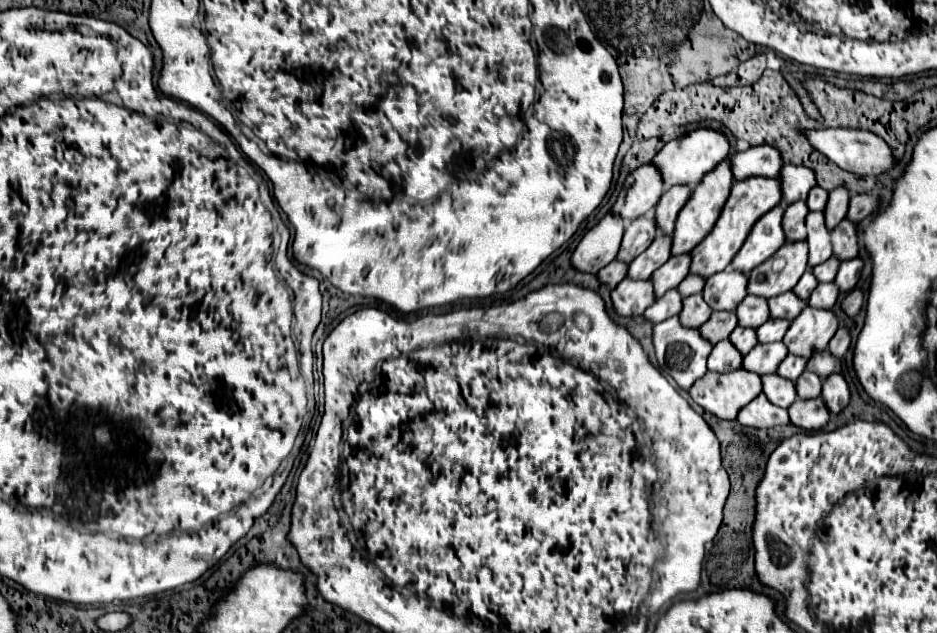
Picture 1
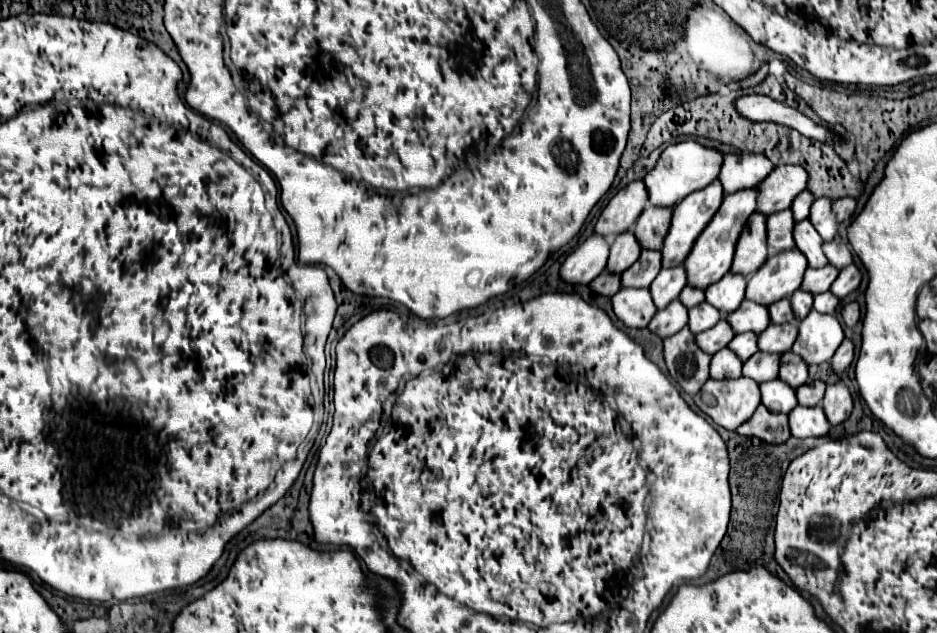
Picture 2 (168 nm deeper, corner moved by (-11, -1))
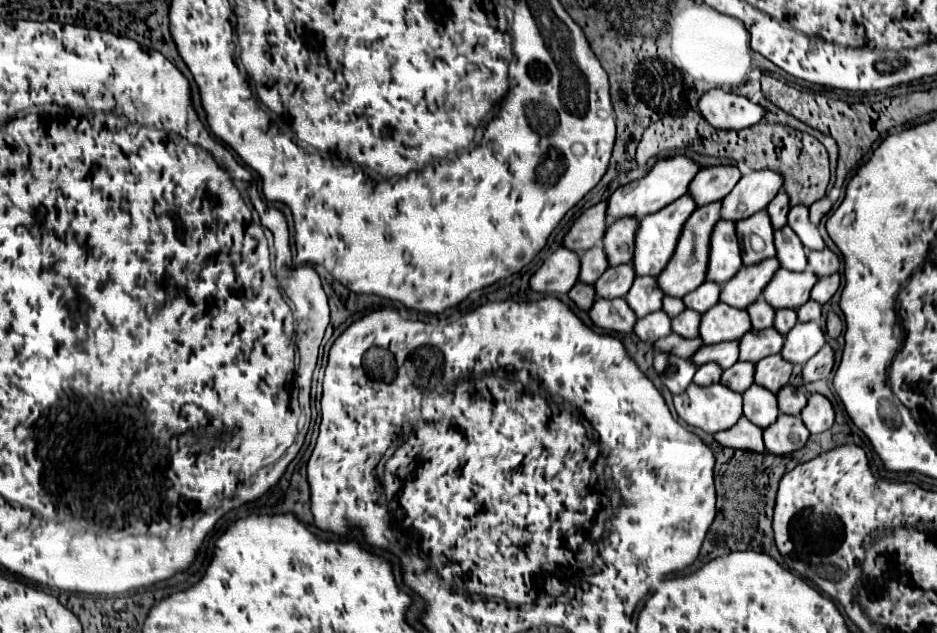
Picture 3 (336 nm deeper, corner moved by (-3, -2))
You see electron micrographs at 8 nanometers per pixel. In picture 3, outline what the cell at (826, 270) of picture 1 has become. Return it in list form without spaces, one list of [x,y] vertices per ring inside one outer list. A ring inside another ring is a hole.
[[[778,269],[776,275],[772,277],[772,283],[764,289],[764,299],[774,307],[774,309],[798,309],[810,299],[812,287],[818,283],[818,275],[812,271],[788,271],[788,269]]]

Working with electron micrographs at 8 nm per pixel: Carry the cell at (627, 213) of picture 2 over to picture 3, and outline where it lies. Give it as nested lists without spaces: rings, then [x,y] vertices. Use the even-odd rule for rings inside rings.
[[[600,201],[594,207],[586,209],[568,235],[564,237],[564,247],[576,251],[578,255],[586,253],[590,247],[596,247],[602,243],[604,233],[606,233],[606,211],[608,211],[608,201]]]

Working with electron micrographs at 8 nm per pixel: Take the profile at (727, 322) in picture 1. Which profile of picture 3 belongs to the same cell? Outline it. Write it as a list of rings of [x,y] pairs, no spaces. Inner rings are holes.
[[[672,333],[672,335],[656,341],[654,347],[656,347],[656,351],[668,351],[668,353],[674,353],[674,355],[690,359],[700,347],[704,347],[704,341],[700,337],[696,337],[696,339],[684,339],[678,333]]]

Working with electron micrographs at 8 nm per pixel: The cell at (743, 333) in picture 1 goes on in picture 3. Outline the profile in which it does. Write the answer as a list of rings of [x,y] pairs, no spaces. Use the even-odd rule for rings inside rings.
[[[724,341],[724,343],[704,345],[704,347],[692,357],[692,361],[694,361],[698,367],[704,365],[704,363],[716,361],[722,369],[728,369],[728,367],[732,367],[732,365],[738,361],[738,353],[740,353],[738,341]]]

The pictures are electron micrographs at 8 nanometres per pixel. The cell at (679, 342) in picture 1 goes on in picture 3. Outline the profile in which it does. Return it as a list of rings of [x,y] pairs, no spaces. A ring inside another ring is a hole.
[[[656,353],[654,369],[660,373],[662,383],[676,395],[682,393],[694,379],[696,365],[690,359],[682,359],[672,353]]]

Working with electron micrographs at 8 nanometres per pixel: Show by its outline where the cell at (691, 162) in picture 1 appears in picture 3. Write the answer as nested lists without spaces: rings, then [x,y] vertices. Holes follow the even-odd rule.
[[[672,155],[672,157],[658,159],[644,179],[622,185],[610,195],[610,199],[608,199],[608,217],[618,219],[618,217],[632,215],[632,217],[644,219],[646,215],[652,215],[652,213],[664,209],[666,205],[670,205],[672,201],[676,201],[678,197],[688,193],[688,187],[690,187],[692,179],[696,177],[696,173],[700,169],[702,167],[694,159],[690,159],[686,155]]]

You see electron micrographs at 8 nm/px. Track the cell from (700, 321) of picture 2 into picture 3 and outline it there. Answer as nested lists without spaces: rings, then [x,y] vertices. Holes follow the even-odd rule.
[[[686,309],[682,311],[678,317],[672,319],[672,329],[674,333],[682,335],[682,337],[696,337],[698,335],[698,329],[700,329],[700,313],[698,311],[692,311],[692,309]]]

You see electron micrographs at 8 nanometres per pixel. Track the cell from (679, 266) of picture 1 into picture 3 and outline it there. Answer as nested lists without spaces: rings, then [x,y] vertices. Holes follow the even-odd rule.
[[[638,277],[626,295],[628,305],[634,309],[638,317],[662,309],[662,299],[664,299],[664,291],[658,287],[656,279],[652,277]]]

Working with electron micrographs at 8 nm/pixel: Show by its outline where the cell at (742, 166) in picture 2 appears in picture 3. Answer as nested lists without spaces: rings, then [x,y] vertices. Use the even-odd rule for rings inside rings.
[[[734,165],[706,167],[696,175],[688,193],[696,197],[696,205],[708,205],[712,201],[722,201],[734,189],[740,177],[742,177],[742,171]]]

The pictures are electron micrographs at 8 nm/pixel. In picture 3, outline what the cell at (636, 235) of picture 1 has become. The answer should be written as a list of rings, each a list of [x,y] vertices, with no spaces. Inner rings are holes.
[[[592,247],[582,255],[582,269],[580,269],[580,281],[582,283],[596,283],[596,279],[610,267],[608,255],[604,247]]]

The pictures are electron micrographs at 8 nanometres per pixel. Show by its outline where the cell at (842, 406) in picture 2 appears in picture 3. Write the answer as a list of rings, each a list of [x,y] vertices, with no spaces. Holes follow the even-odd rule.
[[[812,393],[808,397],[808,405],[800,413],[800,417],[804,419],[804,423],[810,429],[810,433],[816,435],[816,433],[824,433],[826,429],[830,429],[834,425],[836,411],[834,411],[832,403],[824,395]]]

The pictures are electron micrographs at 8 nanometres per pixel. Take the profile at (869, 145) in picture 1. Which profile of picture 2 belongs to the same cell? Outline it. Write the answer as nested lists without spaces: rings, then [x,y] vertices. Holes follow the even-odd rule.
[[[746,94],[746,96],[736,98],[736,112],[740,112],[740,116],[752,122],[776,122],[776,124],[790,126],[794,130],[800,130],[800,134],[808,138],[816,138],[820,142],[838,140],[834,132],[812,122],[798,110],[786,106],[784,102],[776,102],[768,96],[762,96],[762,94]]]

